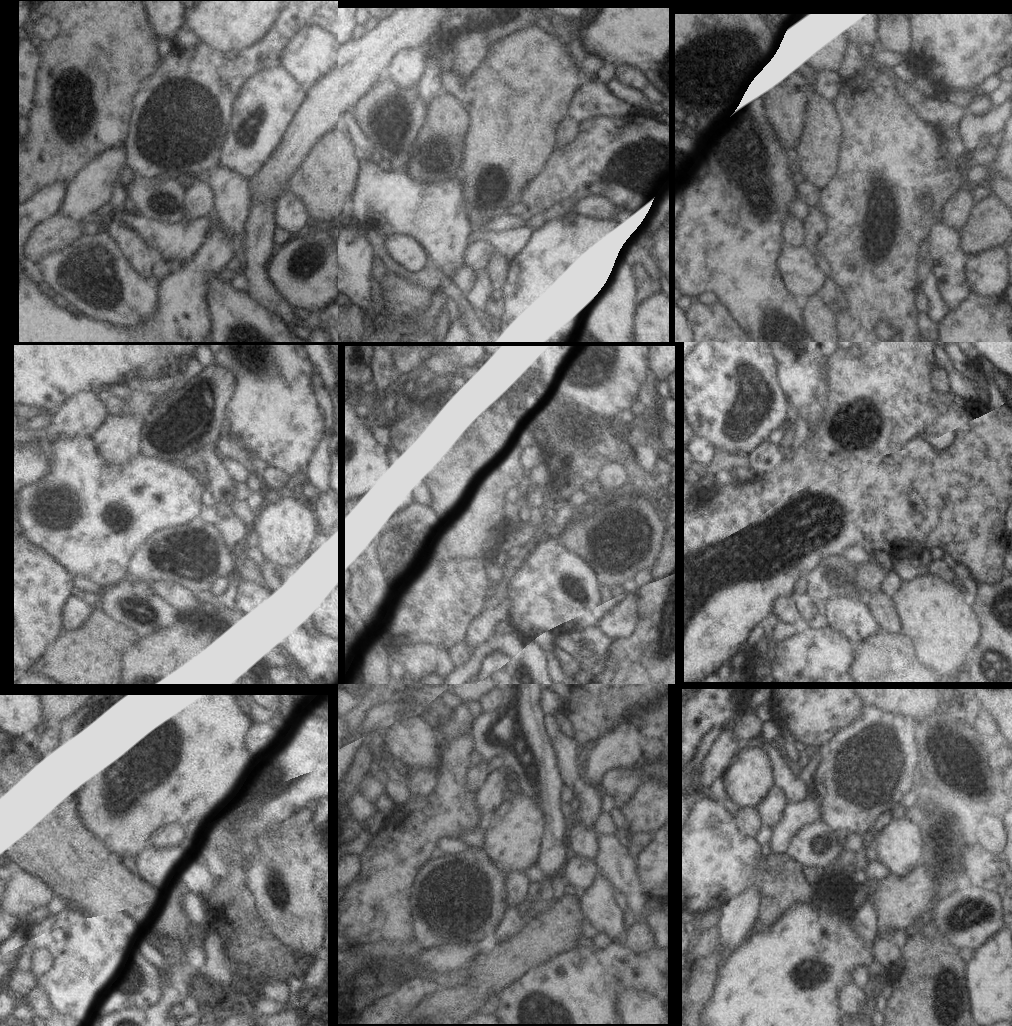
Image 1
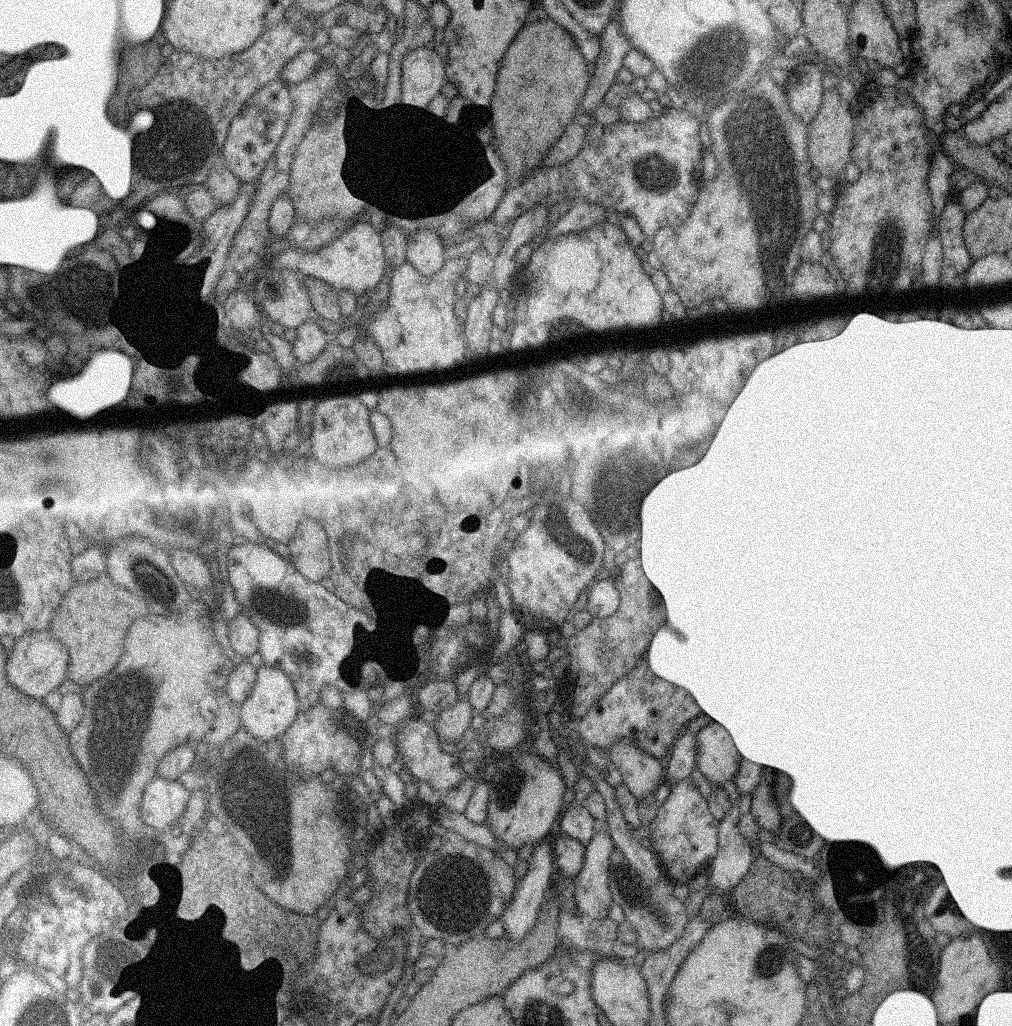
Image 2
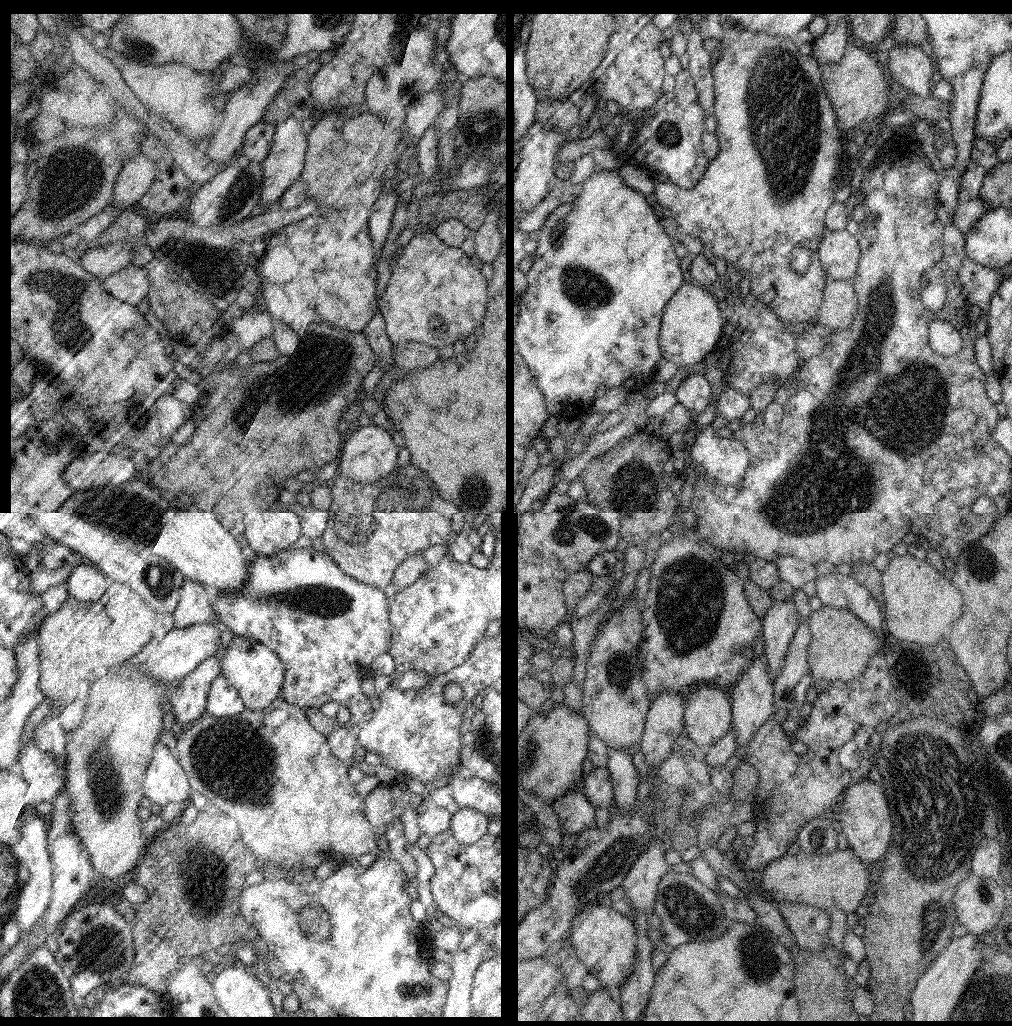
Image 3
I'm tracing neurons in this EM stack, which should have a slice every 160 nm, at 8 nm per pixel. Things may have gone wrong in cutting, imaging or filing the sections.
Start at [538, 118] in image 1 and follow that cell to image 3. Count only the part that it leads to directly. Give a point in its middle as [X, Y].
[573, 30]

